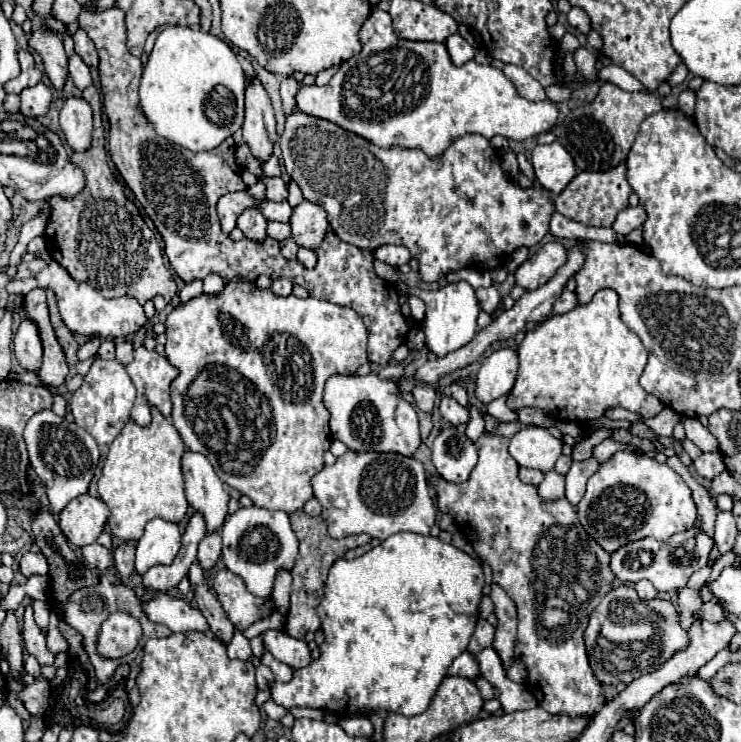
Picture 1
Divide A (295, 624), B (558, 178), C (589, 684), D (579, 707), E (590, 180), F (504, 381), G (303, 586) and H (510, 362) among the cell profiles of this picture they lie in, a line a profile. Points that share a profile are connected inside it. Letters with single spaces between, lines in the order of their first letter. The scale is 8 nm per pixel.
A G
B
C D
E
F H

